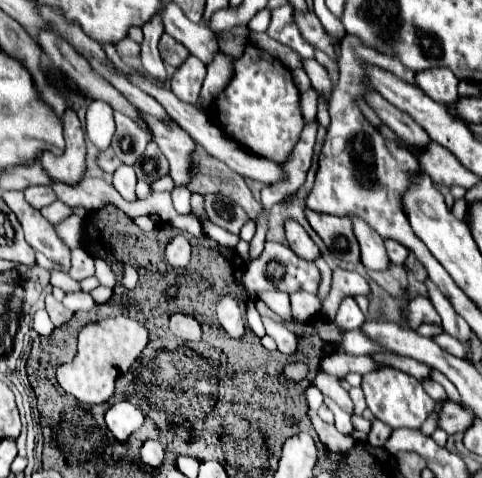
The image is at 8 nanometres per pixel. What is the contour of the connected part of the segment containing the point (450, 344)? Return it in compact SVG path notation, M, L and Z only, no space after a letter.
M446 333L434 335L432 339L434 339L434 341L436 341L444 351L448 351L448 353L452 353L452 355L456 355L456 357L464 357L464 355L466 355L466 345L460 343L458 339L446 335Z

